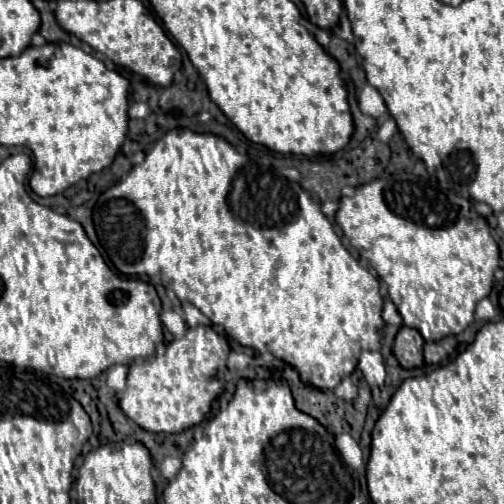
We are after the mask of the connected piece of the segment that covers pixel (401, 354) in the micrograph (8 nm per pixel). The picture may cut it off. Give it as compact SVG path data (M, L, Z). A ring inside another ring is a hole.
M400 327L394 341L394 355L404 369L414 369L424 363L422 357L422 335L416 329Z

